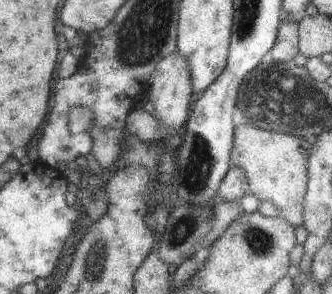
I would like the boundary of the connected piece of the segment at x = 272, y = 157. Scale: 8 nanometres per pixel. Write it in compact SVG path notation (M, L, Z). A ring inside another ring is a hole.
M245 123L233 130L234 147L230 158L247 174L250 193L258 200L273 202L280 209L278 217L297 228L303 224L303 202L307 191L308 155L312 145L302 137L267 131Z

